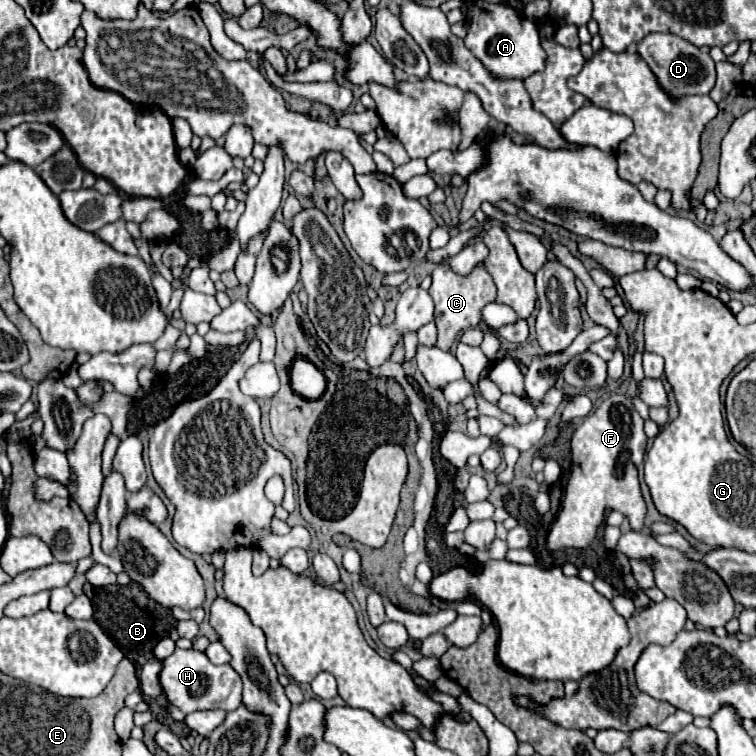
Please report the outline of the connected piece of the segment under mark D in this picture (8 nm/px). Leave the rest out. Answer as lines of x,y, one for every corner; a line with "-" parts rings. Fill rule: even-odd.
650,33
638,43
638,53
658,77
662,89
666,89
674,97
706,95
714,87
716,69
714,69
712,57
696,45
684,43
684,39
680,39
678,35
652,35

